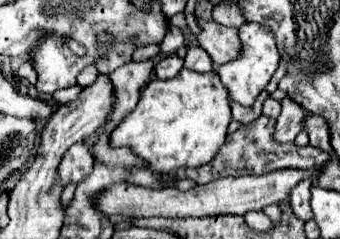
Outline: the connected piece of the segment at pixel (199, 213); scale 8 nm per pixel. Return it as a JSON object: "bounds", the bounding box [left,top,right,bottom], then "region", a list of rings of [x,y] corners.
{"bounds":[96,169,322,219],"region":[[[282,169],[266,173],[264,177],[222,177],[212,183],[196,185],[190,191],[180,189],[148,189],[132,183],[120,183],[110,189],[106,189],[96,201],[98,209],[106,215],[130,215],[130,217],[170,217],[170,219],[182,219],[182,217],[218,217],[218,215],[244,215],[246,211],[260,211],[266,205],[274,205],[278,201],[288,199],[288,193],[292,191],[292,185],[298,185],[298,181],[310,179],[316,181],[320,177],[322,169]]]}

